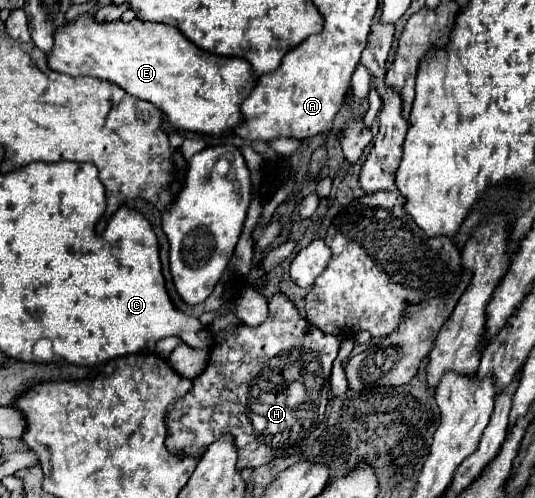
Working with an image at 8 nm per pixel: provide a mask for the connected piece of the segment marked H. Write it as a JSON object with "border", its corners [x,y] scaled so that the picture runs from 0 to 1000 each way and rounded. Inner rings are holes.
{"border":[[[514,586],[514,590],[503,598],[503,631],[499,631],[499,643],[495,643],[492,651],[477,655],[477,659],[465,659],[462,651],[447,651],[447,655],[439,655],[439,659],[424,659],[424,663],[409,667],[409,687],[406,687],[406,695],[402,695],[402,699],[394,703],[394,711],[391,711],[387,739],[383,739],[368,759],[361,759],[361,779],[357,779],[346,795],[338,795],[338,799],[331,799],[331,803],[323,803],[323,807],[316,811],[316,819],[312,819],[312,835],[316,835],[316,839],[312,839],[312,884],[308,884],[308,888],[312,888],[312,904],[316,904],[320,912],[335,912],[335,904],[338,904],[346,916],[376,920],[391,892],[398,892],[402,884],[409,884],[409,880],[421,876],[421,871],[432,871],[432,876],[436,876],[436,888],[439,888],[439,900],[443,900],[443,940],[447,940],[447,944],[454,944],[454,940],[480,940],[480,936],[488,936],[488,932],[495,932],[495,928],[503,928],[503,924],[510,924],[510,920],[518,920],[518,916],[544,912],[544,908],[551,908],[555,900],[566,904],[570,884],[581,876],[581,863],[589,863],[589,847],[593,847],[593,855],[596,855],[596,843],[600,843],[604,831],[607,831],[607,815],[611,815],[615,783],[619,783],[619,775],[615,775],[619,731],[622,731],[622,723],[630,719],[634,695],[637,695],[637,683],[634,683],[630,675],[604,671],[593,655],[578,651],[570,639],[559,635],[551,610],[548,610],[533,590]]]}

